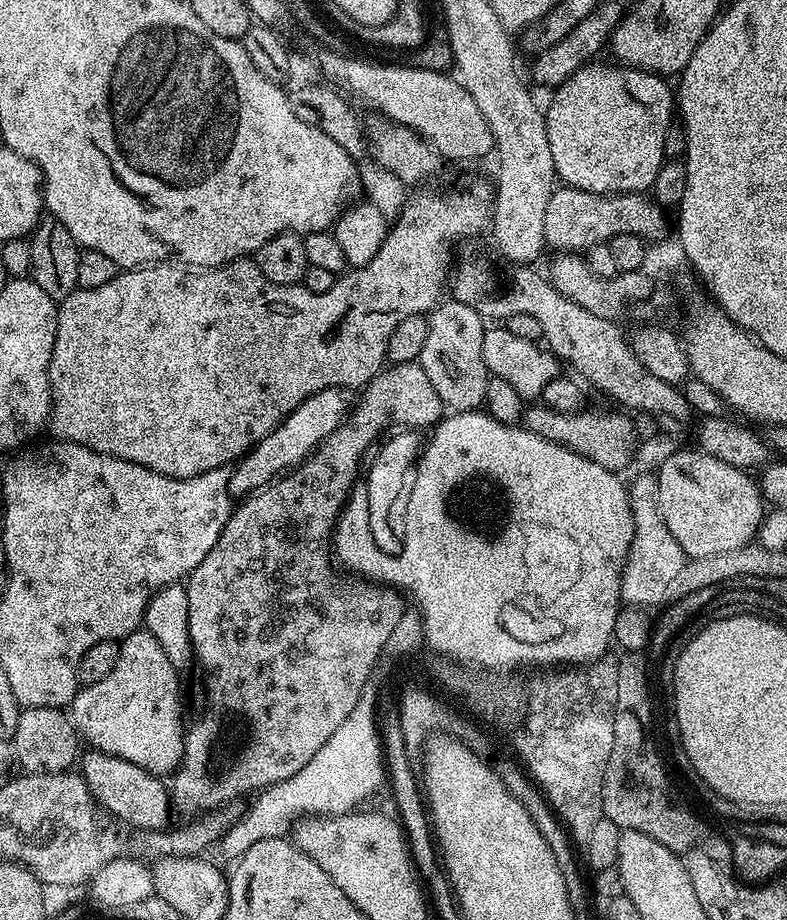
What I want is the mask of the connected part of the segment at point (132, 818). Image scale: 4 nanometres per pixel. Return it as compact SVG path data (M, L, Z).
M88 750L85 756L83 753L78 771L83 776L93 800L102 806L105 813L108 811L132 828L144 828L145 833L159 832L169 827L168 784L161 777L152 775L134 762L126 762L126 758L95 750Z

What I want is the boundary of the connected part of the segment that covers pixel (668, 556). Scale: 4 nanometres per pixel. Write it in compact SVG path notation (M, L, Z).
M655 475L638 477L628 489L631 498L629 511L634 514L635 530L620 576L620 597L623 603L631 607L652 610L655 604L663 605L668 600L670 581L682 571L686 557L682 546L674 542L674 534L666 530L666 522L662 522Z

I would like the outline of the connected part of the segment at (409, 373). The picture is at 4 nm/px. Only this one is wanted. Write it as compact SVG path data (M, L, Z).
M419 362L385 367L369 384L364 385L359 396L360 401L357 404L355 401L350 419L360 424L375 422L386 430L391 429L391 424L396 430L428 430L446 415L442 398L438 398L438 390L434 390Z

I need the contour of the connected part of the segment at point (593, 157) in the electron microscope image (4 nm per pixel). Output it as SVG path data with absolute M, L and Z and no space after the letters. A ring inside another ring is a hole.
M589 62L584 67L578 69L569 77L564 84L557 87L551 94L552 105L544 112L546 122L546 134L550 142L550 154L554 154L554 166L556 175L567 187L577 188L593 192L599 196L615 196L622 192L647 193L653 187L655 176L659 168L665 164L664 139L666 130L674 123L674 92L668 89L669 81L663 76L657 76L654 72L643 72L640 68L629 68L619 62L612 64L598 64L599 62Z

